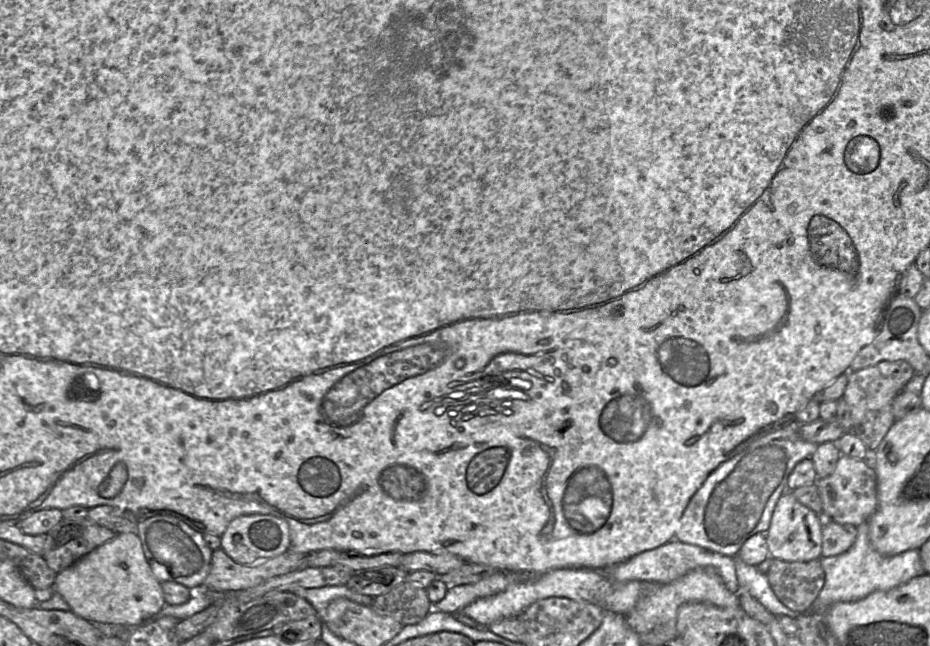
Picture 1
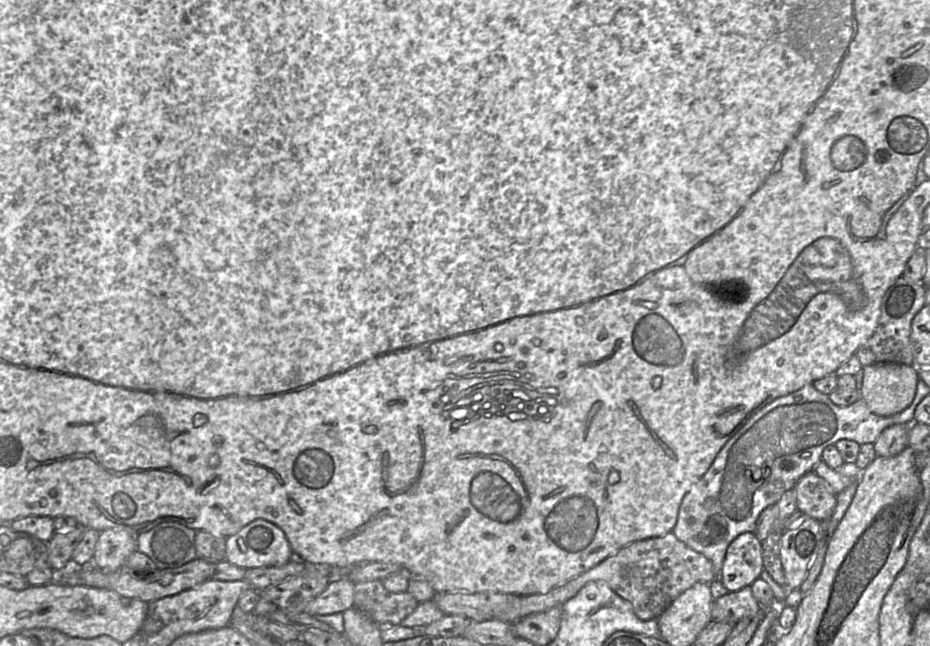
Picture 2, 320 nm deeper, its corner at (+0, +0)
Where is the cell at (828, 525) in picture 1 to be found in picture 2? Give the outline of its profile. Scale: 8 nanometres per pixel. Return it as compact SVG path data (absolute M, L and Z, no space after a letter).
M814 471L802 476L793 488L797 495L797 510L805 517L820 522L829 519L836 507L836 494Z

